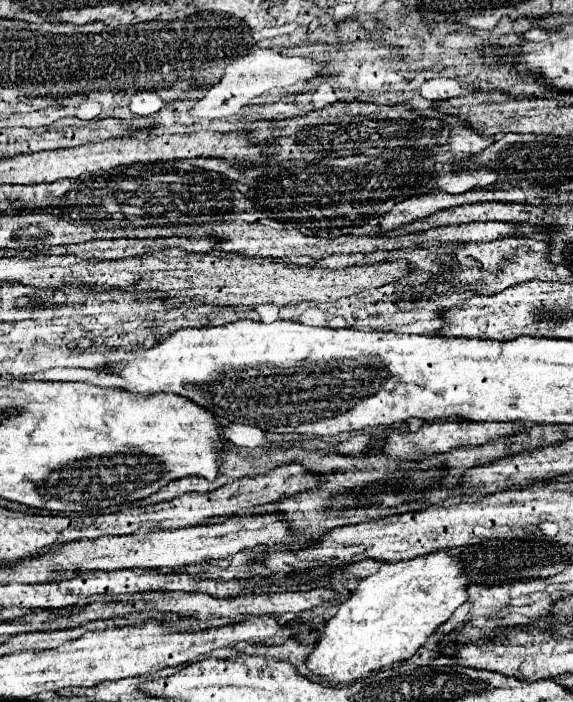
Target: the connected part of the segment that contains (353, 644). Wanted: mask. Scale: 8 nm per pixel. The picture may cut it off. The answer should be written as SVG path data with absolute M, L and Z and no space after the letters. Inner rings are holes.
M436 551L408 561L382 563L378 573L362 579L360 585L352 591L350 599L340 603L338 613L326 623L326 631L322 633L316 649L308 657L308 669L330 681L348 683L368 677L372 671L378 671L382 667L408 661L426 643L426 639L442 623L446 623L462 603L468 601L468 591L466 591L468 579L460 559L462 557L452 551Z

